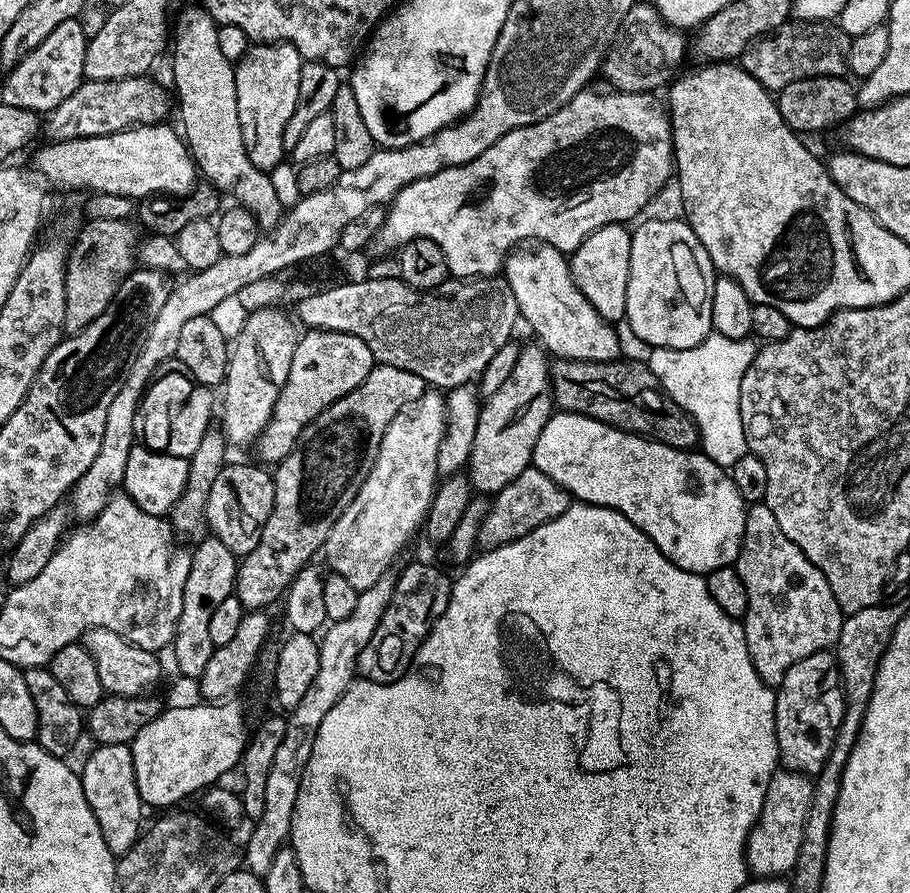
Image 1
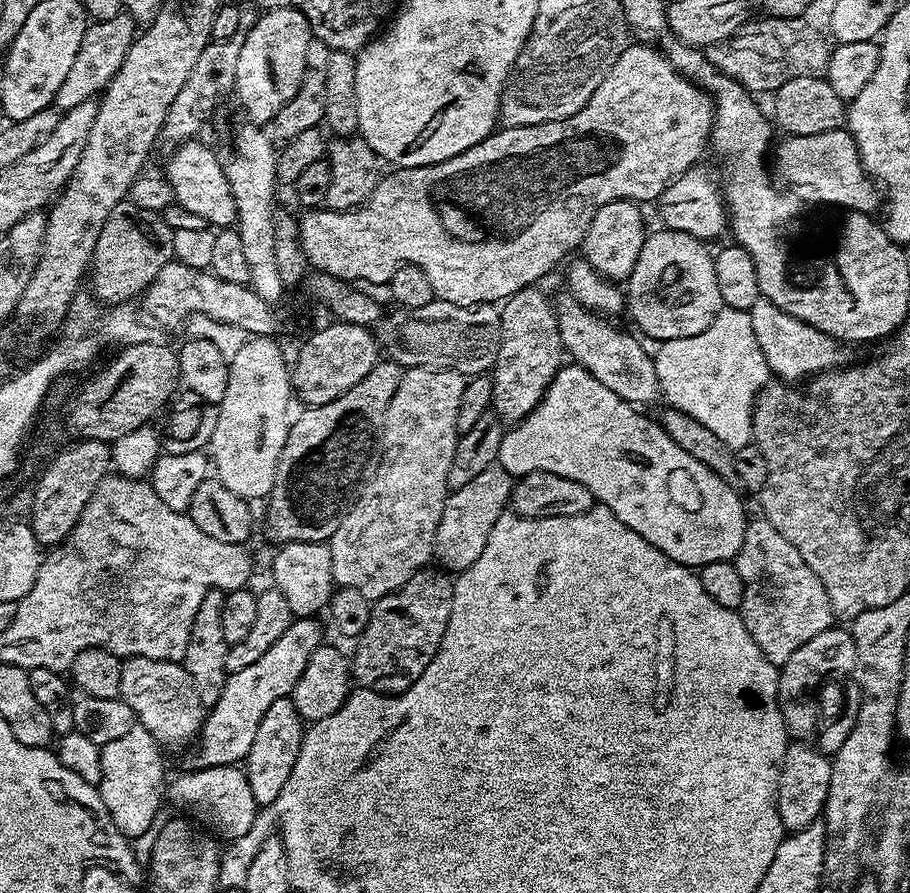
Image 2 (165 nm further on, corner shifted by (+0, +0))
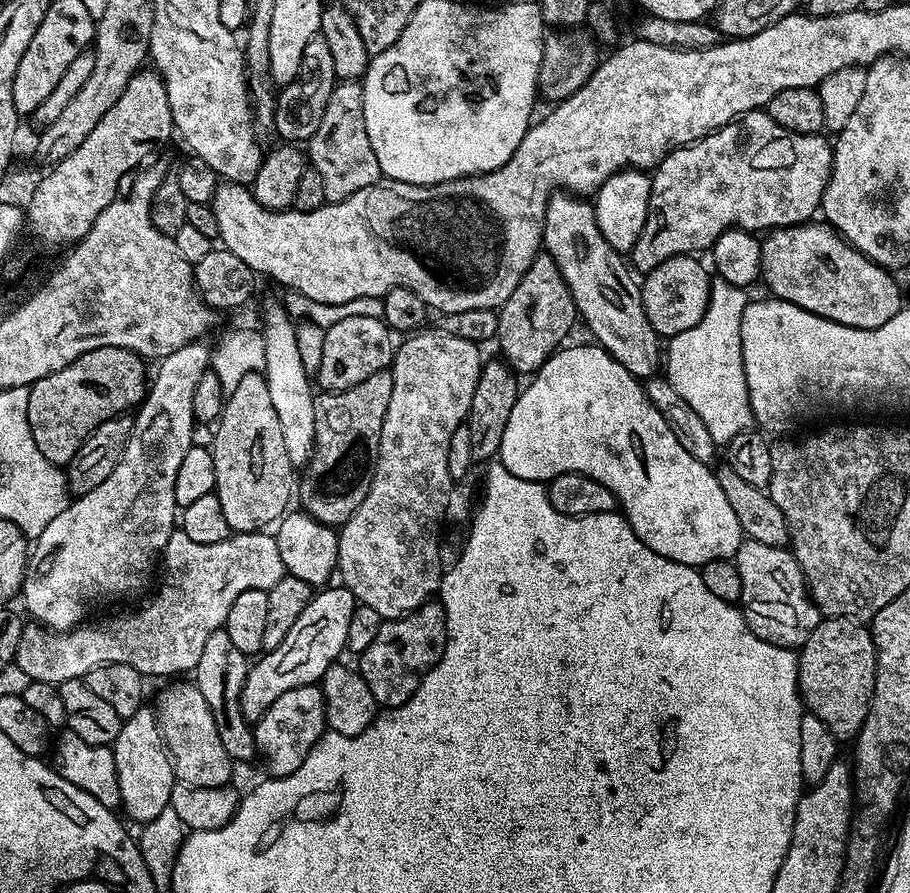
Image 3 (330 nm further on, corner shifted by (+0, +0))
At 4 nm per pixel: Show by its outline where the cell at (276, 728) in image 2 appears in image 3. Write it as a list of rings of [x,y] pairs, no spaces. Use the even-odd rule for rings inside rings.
[[[319,683],[306,686],[294,686],[294,690],[286,690],[286,694],[274,702],[270,702],[270,710],[255,721],[256,750],[259,759],[264,759],[268,767],[267,775],[272,778],[289,776],[306,762],[306,754],[314,750],[316,743],[326,731],[324,722],[324,691]]]

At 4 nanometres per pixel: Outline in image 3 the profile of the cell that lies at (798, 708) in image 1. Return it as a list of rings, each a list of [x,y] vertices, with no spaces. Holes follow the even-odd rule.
[[[846,616],[821,619],[820,625],[799,649],[800,699],[807,711],[822,718],[837,741],[851,741],[866,722],[876,681],[876,647],[871,631]]]

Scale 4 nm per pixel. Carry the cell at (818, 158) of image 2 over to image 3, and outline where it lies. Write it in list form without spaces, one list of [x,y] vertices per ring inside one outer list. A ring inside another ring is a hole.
[[[757,110],[744,113],[731,124],[708,133],[693,144],[672,149],[651,173],[648,217],[646,226],[642,226],[642,234],[638,234],[638,242],[632,247],[631,267],[637,273],[647,274],[675,256],[707,253],[712,243],[730,228],[760,234],[773,228],[809,223],[815,217],[812,215],[817,215],[832,174],[833,145],[829,141],[827,144],[822,137],[820,134],[794,134],[775,124],[767,111]]]

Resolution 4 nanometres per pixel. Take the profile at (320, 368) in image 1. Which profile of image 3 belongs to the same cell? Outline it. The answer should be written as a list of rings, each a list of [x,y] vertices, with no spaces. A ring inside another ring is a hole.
[[[350,317],[324,329],[322,362],[314,373],[314,380],[323,391],[341,392],[350,386],[358,386],[370,374],[385,371],[394,355],[393,333],[383,319],[378,317]]]

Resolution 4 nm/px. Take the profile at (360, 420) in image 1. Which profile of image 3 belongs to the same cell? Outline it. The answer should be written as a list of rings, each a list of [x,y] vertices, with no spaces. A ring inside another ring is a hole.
[[[391,371],[370,374],[358,386],[350,386],[341,392],[321,391],[314,402],[314,434],[316,447],[306,467],[298,476],[299,507],[318,522],[329,526],[343,526],[358,510],[362,498],[370,494],[370,482],[374,478],[378,446],[382,438],[382,422],[386,418],[386,406],[390,406],[390,390],[394,390]]]

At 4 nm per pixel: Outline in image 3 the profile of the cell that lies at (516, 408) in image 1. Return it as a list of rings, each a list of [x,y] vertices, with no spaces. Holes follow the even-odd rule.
[[[538,254],[534,262],[530,262],[530,270],[522,274],[518,286],[514,286],[514,294],[510,294],[510,298],[500,305],[498,313],[495,339],[500,342],[499,355],[517,374],[536,373],[553,352],[567,341],[564,339],[571,334],[572,327],[578,324],[574,298],[561,278],[554,258],[547,254]]]

